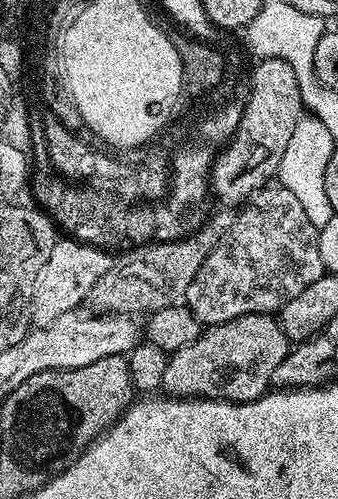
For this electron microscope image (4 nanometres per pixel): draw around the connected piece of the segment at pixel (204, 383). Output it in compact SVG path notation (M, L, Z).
M248 313L244 317L232 317L232 321L207 326L192 345L184 345L184 349L170 355L161 390L176 399L227 399L229 403L250 403L271 390L276 368L291 349L290 338L273 314Z

